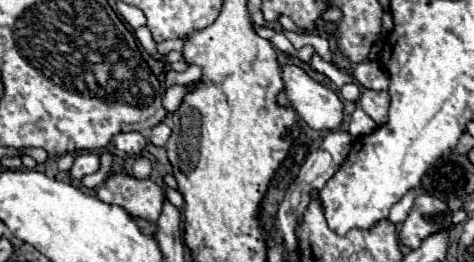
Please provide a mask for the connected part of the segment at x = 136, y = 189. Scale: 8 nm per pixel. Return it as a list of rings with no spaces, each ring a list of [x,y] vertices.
[[[126,172],[112,174],[100,188],[96,188],[96,196],[102,202],[114,202],[122,206],[126,212],[138,218],[146,218],[156,222],[162,212],[162,186],[154,180],[136,180]]]

